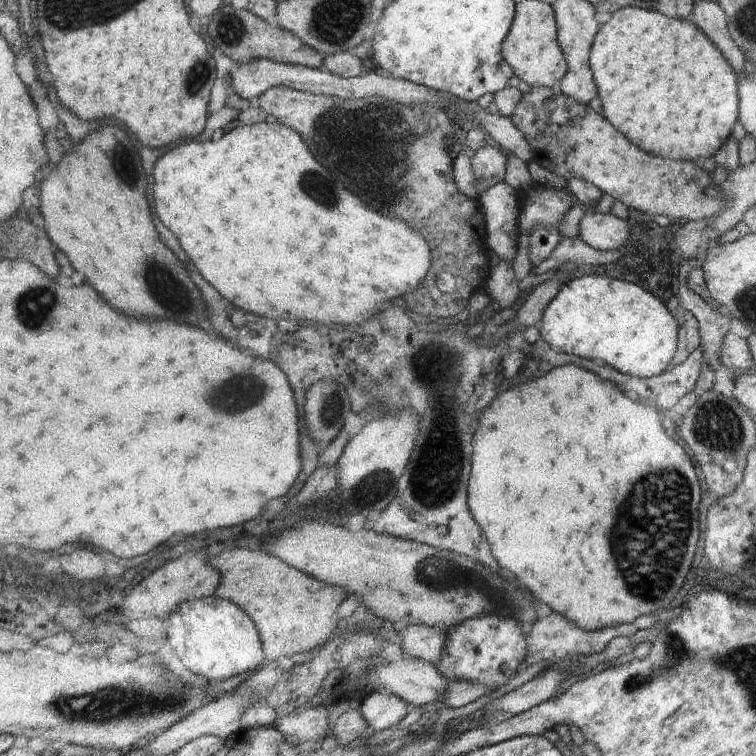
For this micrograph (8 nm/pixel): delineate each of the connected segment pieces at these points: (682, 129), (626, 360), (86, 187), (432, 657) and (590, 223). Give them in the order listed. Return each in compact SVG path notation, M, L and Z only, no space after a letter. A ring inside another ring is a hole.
M619 8L601 25L601 36L597 36L597 44L592 44L588 65L592 69L593 80L597 80L597 88L601 88L601 96L598 96L601 116L613 128L625 132L633 144L641 144L641 150L645 152L689 162L697 158L712 158L737 121L739 99L731 66L689 20L668 17L655 9Z
M588 275L566 282L545 309L542 322L541 336L553 348L587 360L601 360L605 366L635 378L657 376L667 369L677 343L682 341L673 316L659 298L633 283L607 276Z
M98 125L98 129L86 135L85 140L77 142L77 146L73 143L73 148L71 156L63 154L61 164L45 180L39 182L46 232L55 247L61 248L71 258L75 268L87 276L89 284L93 284L115 308L121 308L131 316L173 318L175 314L175 320L199 326L207 318L203 294L189 278L179 258L165 244L161 244L161 236L153 224L151 208L145 196L147 174L129 134L119 126L105 126L99 130Z
M410 625L401 630L400 648L406 654L437 664L447 646L447 631L440 627Z
M596 212L584 213L577 224L577 238L593 250L629 250L627 221Z

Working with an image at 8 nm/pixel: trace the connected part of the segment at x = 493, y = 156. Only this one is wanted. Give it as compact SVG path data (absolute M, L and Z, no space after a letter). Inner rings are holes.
M499 146L485 148L476 152L473 156L473 168L477 174L477 190L479 196L492 186L506 180L507 154Z

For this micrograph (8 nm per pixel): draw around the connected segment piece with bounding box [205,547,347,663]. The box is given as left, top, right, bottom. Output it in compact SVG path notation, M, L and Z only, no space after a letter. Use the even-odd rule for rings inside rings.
M235 547L205 561L214 568L216 573L221 574L221 582L214 596L237 604L241 610L251 616L251 620L255 622L260 632L261 640L264 641L268 663L283 656L290 657L316 649L334 636L339 625L335 612L341 606L341 602L346 599L347 590L315 580L301 570L291 568L281 558L269 556L267 552L263 552L262 548L253 550L249 547Z

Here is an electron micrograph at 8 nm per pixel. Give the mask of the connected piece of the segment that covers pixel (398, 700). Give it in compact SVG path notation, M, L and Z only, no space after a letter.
M368 692L357 701L356 706L371 729L376 731L396 728L401 720L407 718L412 707L400 696L384 692Z

